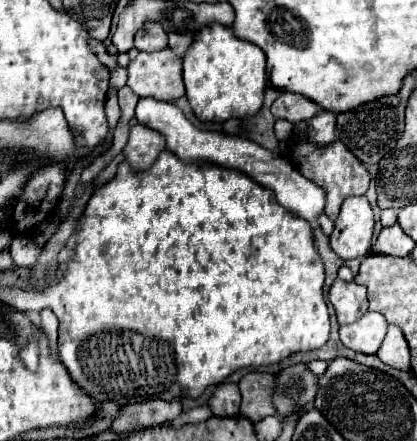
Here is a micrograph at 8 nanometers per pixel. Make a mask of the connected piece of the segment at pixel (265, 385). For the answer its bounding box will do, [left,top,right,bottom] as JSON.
[239,372,275,424]

